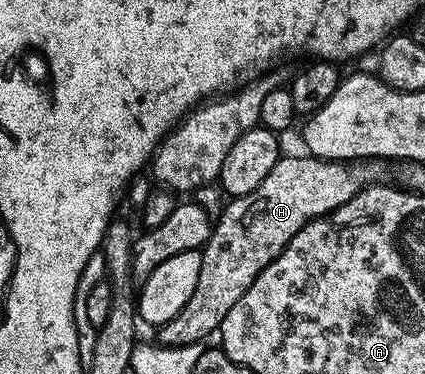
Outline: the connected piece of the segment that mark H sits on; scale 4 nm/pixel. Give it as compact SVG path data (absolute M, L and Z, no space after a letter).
M309 153L302 155L283 154L272 165L272 173L260 181L252 193L234 197L223 206L216 222L213 224L210 239L201 248L202 264L200 281L188 305L180 309L172 321L157 328L157 342L164 346L186 346L208 340L210 334L222 326L224 317L248 293L252 281L313 219L335 211L352 197L362 192L363 187L381 184L386 175L387 164L381 159L365 161L331 161L316 159Z

